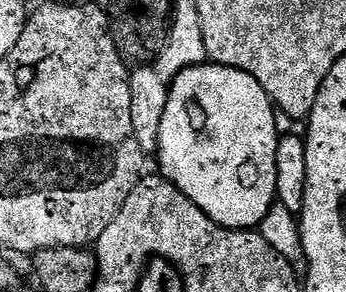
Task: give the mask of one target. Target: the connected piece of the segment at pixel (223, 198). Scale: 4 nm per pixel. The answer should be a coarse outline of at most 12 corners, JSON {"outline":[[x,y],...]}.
{"outline":[[205,62],[167,92],[158,170],[222,227],[277,202],[277,108]]}

